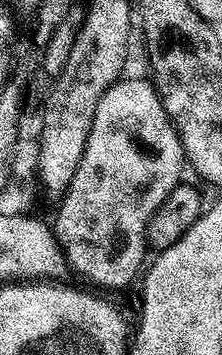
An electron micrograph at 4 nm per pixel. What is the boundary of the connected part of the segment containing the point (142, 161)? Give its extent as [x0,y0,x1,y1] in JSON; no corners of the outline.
[53,76,185,288]

